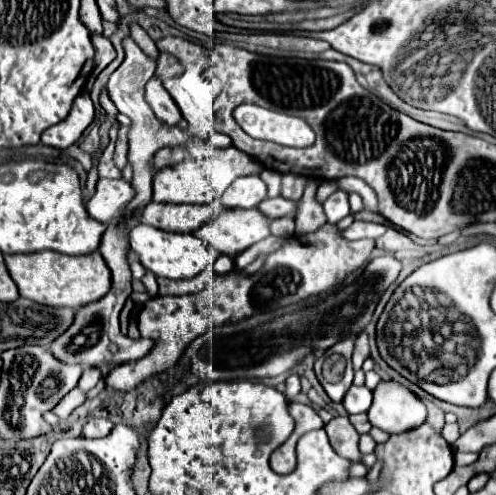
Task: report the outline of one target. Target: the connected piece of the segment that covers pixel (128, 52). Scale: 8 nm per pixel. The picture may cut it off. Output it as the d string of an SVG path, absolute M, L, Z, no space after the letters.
M125 38L123 48L125 48L125 60L111 74L111 78L107 82L107 92L113 100L113 104L117 106L117 110L131 118L127 162L133 168L131 186L135 188L135 196L131 198L131 204L127 204L127 208L121 212L117 222L125 220L127 216L131 216L135 212L141 212L141 208L145 208L151 202L151 178L153 178L151 160L153 160L153 154L163 146L181 146L181 144L185 144L187 148L191 146L191 136L185 130L181 130L179 126L177 128L163 128L163 124L159 124L155 120L155 112L151 112L151 106L145 100L145 84L155 74L155 66L157 66L155 60L151 60L147 54L143 54L143 50L133 42L133 38Z

